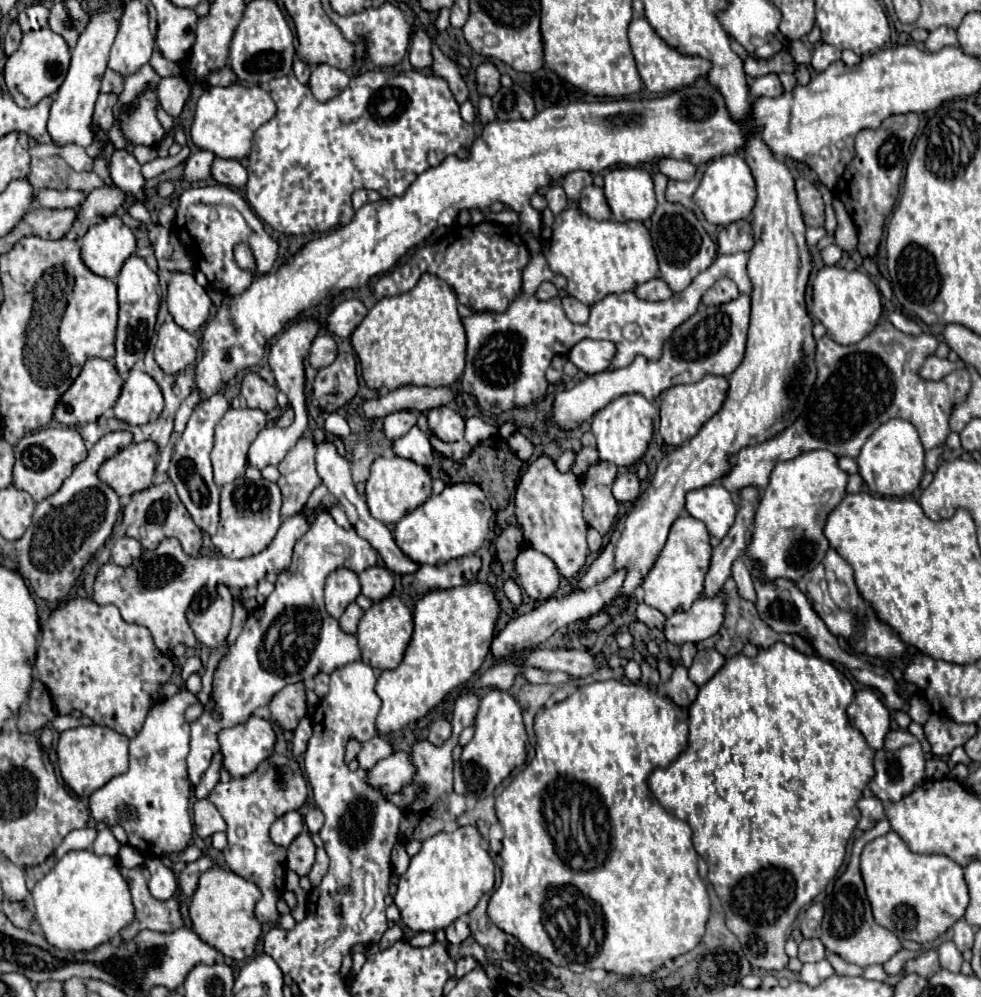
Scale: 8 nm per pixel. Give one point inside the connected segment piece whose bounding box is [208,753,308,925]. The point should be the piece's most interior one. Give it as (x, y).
(250, 805)

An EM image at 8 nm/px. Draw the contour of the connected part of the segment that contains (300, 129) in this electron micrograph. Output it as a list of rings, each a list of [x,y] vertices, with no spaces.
[[[416,69],[400,71],[392,79],[386,79],[386,71],[368,71],[368,73],[362,73],[362,75],[356,75],[356,77],[350,79],[350,85],[338,97],[334,97],[332,101],[326,101],[326,103],[316,101],[314,95],[312,95],[312,91],[310,91],[310,87],[308,85],[302,85],[294,75],[272,79],[268,83],[268,93],[274,99],[278,111],[276,111],[276,115],[268,123],[264,123],[262,127],[258,127],[256,133],[254,133],[256,135],[256,143],[254,143],[254,137],[252,137],[252,151],[250,151],[250,157],[248,157],[250,163],[248,163],[246,199],[248,199],[250,207],[256,209],[256,215],[260,219],[264,219],[272,229],[276,229],[280,233],[286,233],[286,235],[312,235],[314,231],[324,233],[324,231],[328,231],[332,227],[346,225],[352,219],[352,215],[354,215],[350,197],[352,197],[352,193],[356,189],[374,189],[384,199],[402,195],[408,189],[408,185],[420,173],[424,173],[430,167],[440,165],[444,161],[444,157],[448,157],[448,155],[462,155],[464,149],[474,141],[474,129],[472,129],[472,125],[468,125],[468,123],[462,121],[460,111],[458,111],[458,103],[456,103],[456,99],[450,93],[448,83],[442,77],[438,77],[438,75],[420,73]]]

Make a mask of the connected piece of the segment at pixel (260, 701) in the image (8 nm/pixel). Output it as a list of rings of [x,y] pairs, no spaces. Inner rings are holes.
[[[320,513],[312,527],[294,545],[292,565],[278,575],[276,589],[266,603],[248,615],[248,621],[238,635],[234,647],[222,657],[214,681],[212,695],[202,715],[190,723],[190,755],[188,777],[198,785],[204,771],[210,767],[218,751],[216,733],[224,727],[244,723],[256,707],[266,705],[274,693],[288,683],[310,681],[316,673],[332,673],[356,659],[360,659],[358,641],[354,635],[344,633],[338,621],[324,609],[324,583],[326,577],[338,567],[348,567],[362,573],[366,567],[376,565],[378,553],[354,529],[346,531],[334,523],[330,513]]]

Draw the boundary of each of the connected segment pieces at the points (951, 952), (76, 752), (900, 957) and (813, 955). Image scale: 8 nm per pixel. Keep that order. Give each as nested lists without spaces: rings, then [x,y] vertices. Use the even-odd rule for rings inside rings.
[[[944,941],[938,949],[938,957],[940,957],[940,965],[952,973],[960,971],[962,965],[962,953],[956,949],[956,945],[952,941]]]
[[[80,725],[60,733],[56,752],[62,779],[78,797],[88,797],[128,769],[128,737],[102,725]]]
[[[900,949],[900,951],[898,951],[896,955],[892,955],[882,967],[884,967],[884,971],[886,971],[888,975],[898,975],[900,969],[902,969],[902,965],[904,965],[904,961],[908,961],[908,957],[916,957],[916,955],[920,955],[920,953],[912,953],[912,951]]]
[[[820,939],[816,941],[802,941],[800,943],[800,951],[798,951],[798,959],[802,963],[808,963],[808,961],[820,961],[826,957],[826,947],[822,945]]]

